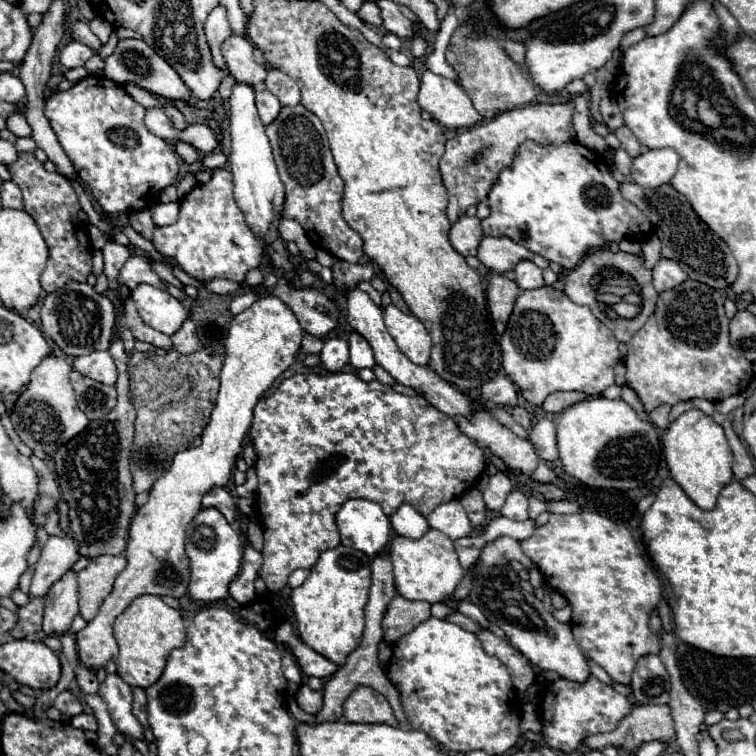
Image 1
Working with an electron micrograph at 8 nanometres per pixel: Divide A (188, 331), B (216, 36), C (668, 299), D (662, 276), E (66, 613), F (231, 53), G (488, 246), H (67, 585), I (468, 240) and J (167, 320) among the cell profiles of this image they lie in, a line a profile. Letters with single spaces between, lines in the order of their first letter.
A
B
C
D
E H
F
G
I
J

